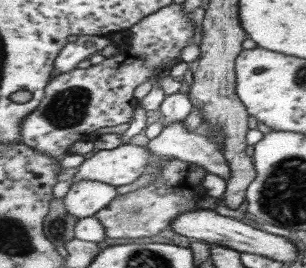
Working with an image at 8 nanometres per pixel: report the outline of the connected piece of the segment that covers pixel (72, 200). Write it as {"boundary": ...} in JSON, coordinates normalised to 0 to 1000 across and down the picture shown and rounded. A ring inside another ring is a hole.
{"boundary":[[[271,668],[248,675],[209,735],[219,787],[271,817],[304,810],[389,731],[376,690]]]}

